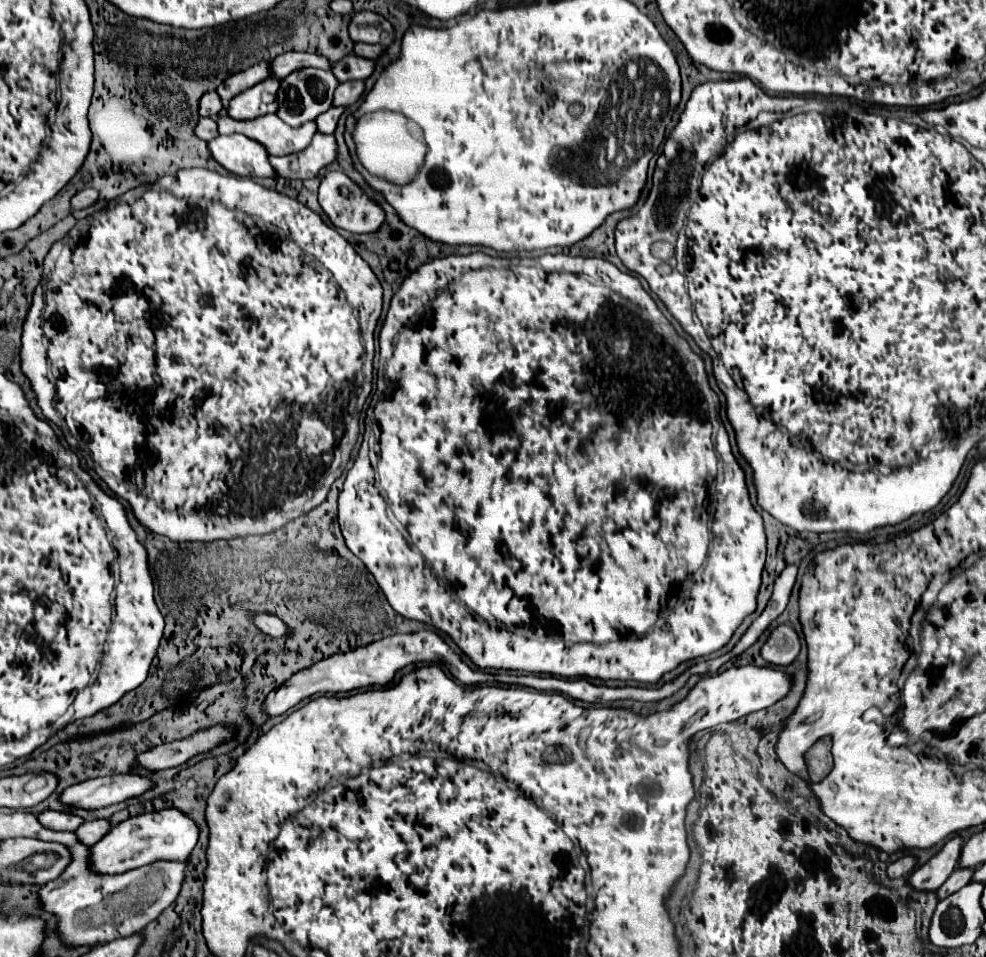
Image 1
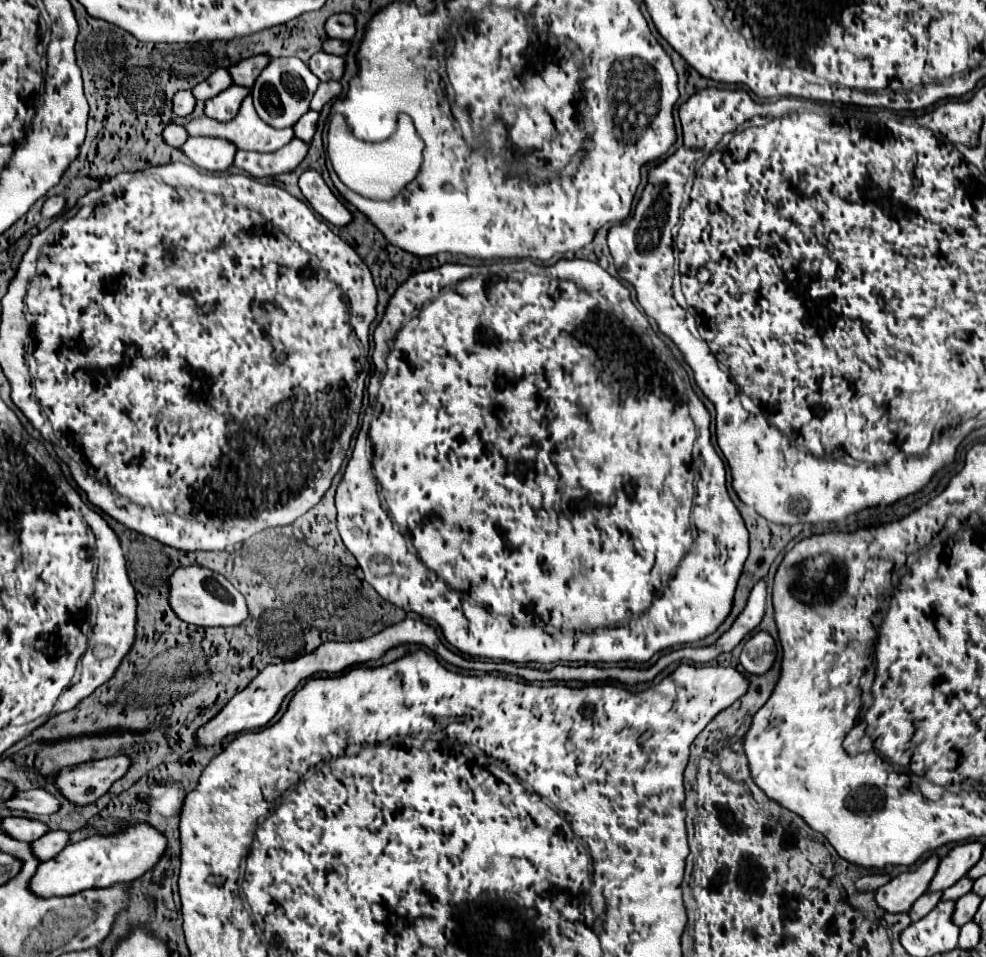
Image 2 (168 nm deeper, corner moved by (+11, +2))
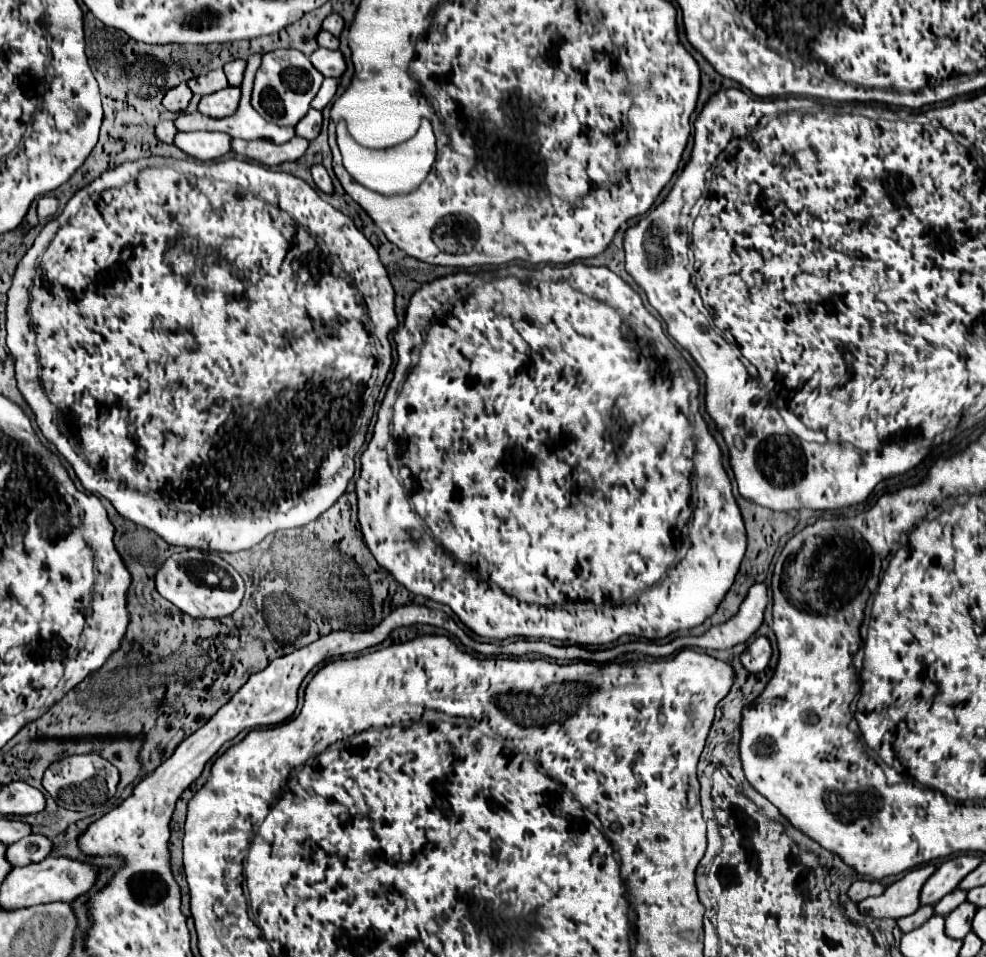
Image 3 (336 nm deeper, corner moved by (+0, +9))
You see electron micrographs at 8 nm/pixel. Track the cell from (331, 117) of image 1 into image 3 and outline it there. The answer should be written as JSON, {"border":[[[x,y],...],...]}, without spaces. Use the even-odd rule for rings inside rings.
{"border":[[[309,109],[309,113],[295,125],[295,135],[303,137],[303,139],[315,139],[321,131],[321,111]]]}

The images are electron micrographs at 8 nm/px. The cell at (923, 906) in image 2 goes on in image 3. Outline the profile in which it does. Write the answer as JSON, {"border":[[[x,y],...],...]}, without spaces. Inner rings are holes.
{"border":[[[925,905],[925,907],[919,907],[913,915],[907,915],[907,917],[897,919],[897,925],[899,925],[901,933],[909,933],[909,931],[921,927],[931,915],[933,915],[933,907],[931,905]]]}

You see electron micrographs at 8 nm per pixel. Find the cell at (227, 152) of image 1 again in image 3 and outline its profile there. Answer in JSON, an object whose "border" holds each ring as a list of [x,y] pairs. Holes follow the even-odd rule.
{"border":[[[195,131],[195,133],[177,133],[175,147],[197,161],[213,161],[231,151],[231,137],[227,133],[213,131]]]}

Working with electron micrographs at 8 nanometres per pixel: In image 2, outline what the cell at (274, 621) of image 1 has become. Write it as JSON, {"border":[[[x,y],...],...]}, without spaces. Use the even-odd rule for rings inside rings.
{"border":[[[202,566],[178,568],[170,578],[170,606],[190,624],[196,626],[240,626],[248,620],[248,606],[244,596],[218,572]]]}

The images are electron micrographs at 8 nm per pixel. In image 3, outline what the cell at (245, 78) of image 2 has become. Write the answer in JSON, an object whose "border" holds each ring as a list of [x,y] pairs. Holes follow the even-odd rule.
{"border":[[[235,59],[231,63],[227,63],[223,67],[225,75],[227,75],[227,81],[231,87],[239,87],[241,81],[243,81],[243,71],[245,71],[245,61],[243,59]]]}

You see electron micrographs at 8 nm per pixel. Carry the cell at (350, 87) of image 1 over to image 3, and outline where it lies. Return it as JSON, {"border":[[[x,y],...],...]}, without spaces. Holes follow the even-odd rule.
{"border":[[[325,79],[323,85],[321,85],[321,89],[319,89],[319,93],[317,93],[315,99],[311,101],[311,107],[317,109],[317,111],[321,111],[321,109],[333,99],[335,91],[337,91],[337,81],[335,81],[335,79]]]}

